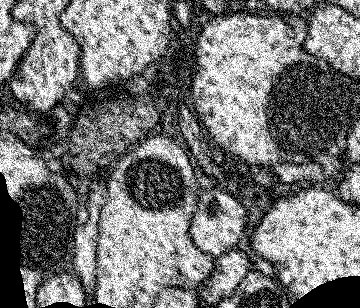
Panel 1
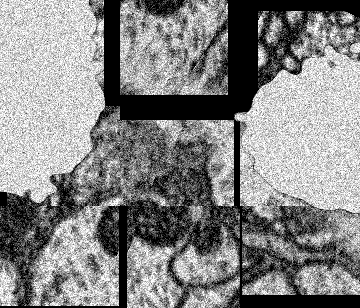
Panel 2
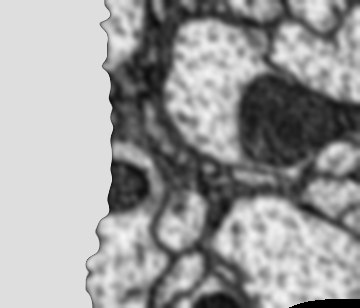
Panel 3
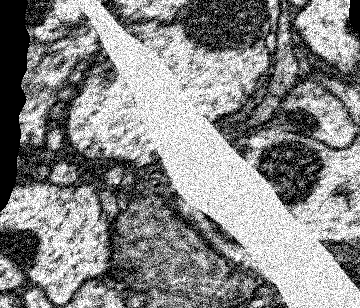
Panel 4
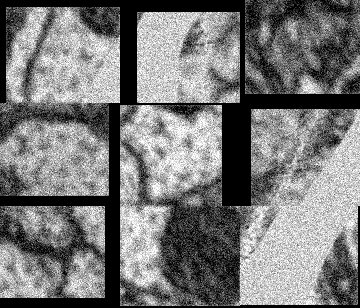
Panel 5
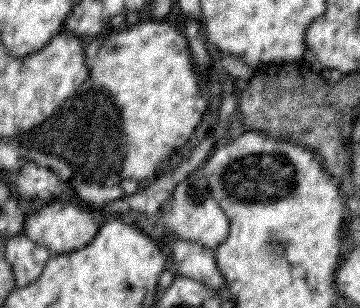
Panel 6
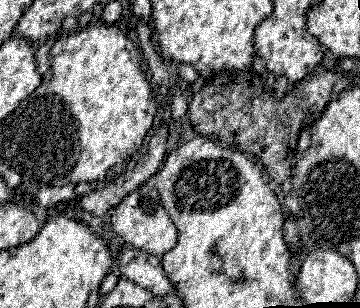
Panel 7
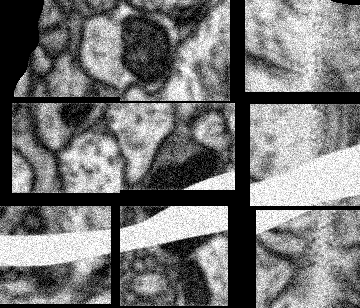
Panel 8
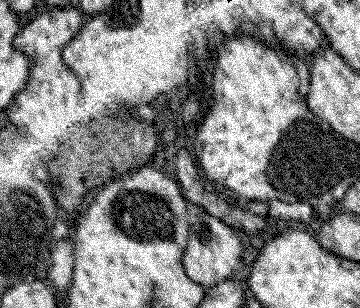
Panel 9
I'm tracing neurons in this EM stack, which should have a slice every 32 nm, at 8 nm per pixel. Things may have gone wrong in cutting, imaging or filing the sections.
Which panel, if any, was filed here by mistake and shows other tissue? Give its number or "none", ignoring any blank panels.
8

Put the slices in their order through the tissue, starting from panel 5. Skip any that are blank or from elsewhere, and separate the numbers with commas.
5, 3, 1, 9, 7, 6, 4, 2

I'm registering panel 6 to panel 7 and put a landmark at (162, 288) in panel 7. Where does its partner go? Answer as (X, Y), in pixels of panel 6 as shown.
(220, 285)

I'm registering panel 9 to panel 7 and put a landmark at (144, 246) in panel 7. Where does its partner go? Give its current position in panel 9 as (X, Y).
(219, 275)

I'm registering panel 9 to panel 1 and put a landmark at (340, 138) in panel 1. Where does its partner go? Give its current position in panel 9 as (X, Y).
(339, 190)

